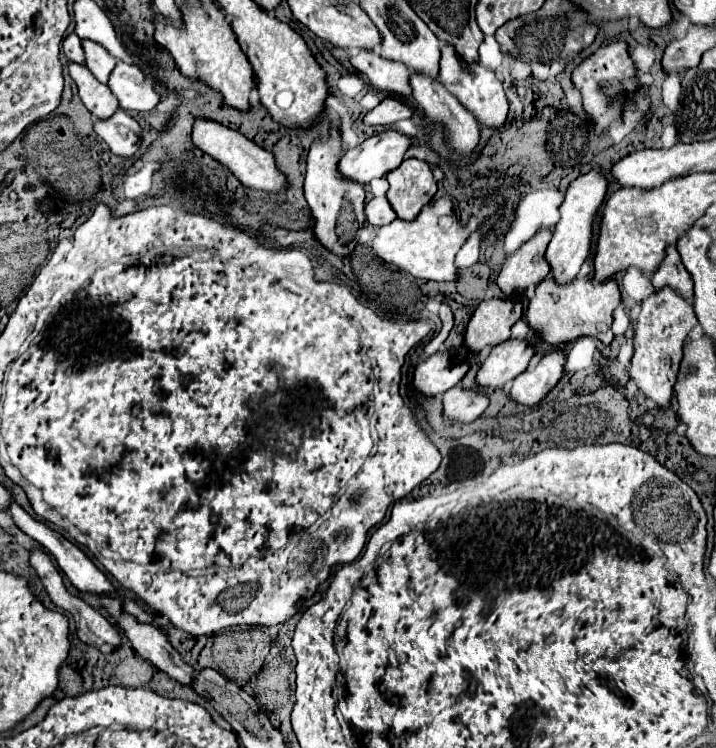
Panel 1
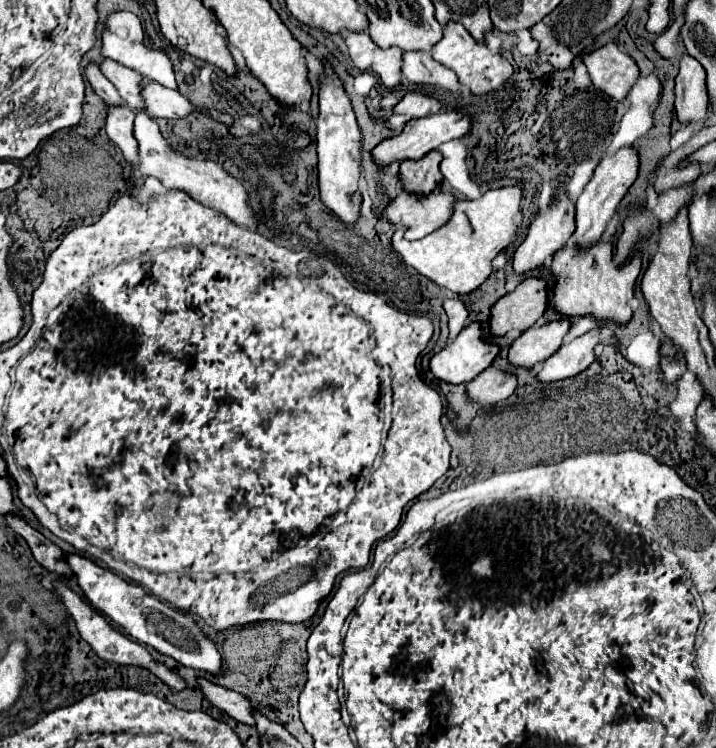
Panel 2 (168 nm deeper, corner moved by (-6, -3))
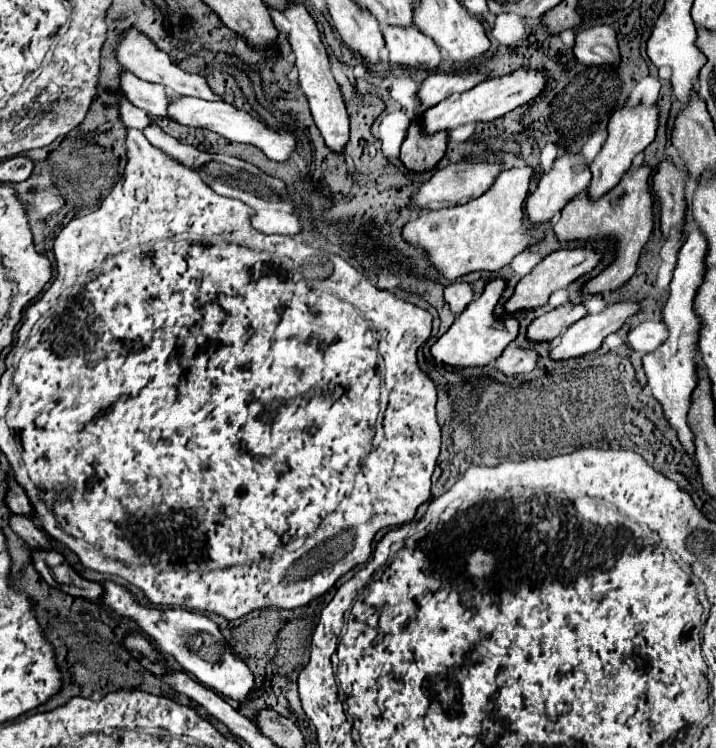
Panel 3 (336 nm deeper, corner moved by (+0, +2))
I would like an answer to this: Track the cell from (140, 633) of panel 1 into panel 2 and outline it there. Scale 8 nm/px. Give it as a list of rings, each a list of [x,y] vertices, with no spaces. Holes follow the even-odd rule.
[[[197,677],[197,683],[199,683],[205,699],[211,705],[223,709],[229,717],[233,717],[233,719],[237,719],[241,723],[255,725],[255,721],[253,721],[253,717],[249,713],[251,711],[251,705],[249,705],[247,697],[243,697],[243,695],[231,691],[231,689],[225,689],[221,685],[215,685],[215,683],[211,683],[211,681],[203,679],[203,677]]]

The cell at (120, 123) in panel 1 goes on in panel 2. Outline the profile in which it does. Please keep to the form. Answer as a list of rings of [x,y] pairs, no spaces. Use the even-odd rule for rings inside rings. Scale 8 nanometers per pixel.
[[[139,113],[135,117],[133,133],[135,133],[135,139],[139,143],[139,147],[137,147],[137,153],[139,153],[137,169],[139,169],[139,173],[157,177],[165,185],[165,189],[185,191],[189,197],[195,197],[195,201],[199,201],[211,209],[219,209],[223,215],[227,215],[231,221],[235,221],[239,225],[247,225],[249,229],[257,227],[255,211],[251,211],[247,207],[245,187],[237,179],[229,177],[227,171],[223,171],[217,163],[205,161],[205,159],[187,159],[183,155],[173,153],[173,149],[165,143],[163,135],[159,133],[157,123],[145,113]]]

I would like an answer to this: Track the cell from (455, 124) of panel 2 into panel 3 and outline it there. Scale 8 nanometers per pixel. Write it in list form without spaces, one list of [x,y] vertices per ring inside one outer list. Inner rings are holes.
[[[517,68],[515,72],[499,78],[489,78],[487,82],[477,84],[475,88],[463,92],[463,94],[453,94],[447,100],[439,102],[437,106],[429,108],[423,118],[423,130],[425,132],[439,132],[439,130],[451,130],[461,124],[469,122],[489,122],[495,118],[501,118],[503,114],[511,112],[517,106],[527,104],[529,100],[537,98],[543,88],[547,86],[549,74],[545,70],[533,70],[533,68]]]

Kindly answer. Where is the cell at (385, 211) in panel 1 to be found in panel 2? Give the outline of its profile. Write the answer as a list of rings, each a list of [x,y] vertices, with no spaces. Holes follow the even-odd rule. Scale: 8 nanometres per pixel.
[[[435,191],[425,199],[401,193],[385,207],[383,217],[397,227],[407,227],[405,239],[415,241],[431,233],[435,227],[441,227],[449,219],[453,201],[455,197],[443,191]]]

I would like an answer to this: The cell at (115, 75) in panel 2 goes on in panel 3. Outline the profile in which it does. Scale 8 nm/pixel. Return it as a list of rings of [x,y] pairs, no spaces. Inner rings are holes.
[[[123,72],[121,90],[129,98],[131,104],[145,110],[149,116],[169,118],[167,106],[169,106],[171,98],[167,96],[167,92],[161,84],[151,84],[151,82],[139,80],[137,76],[133,76],[133,72]]]

